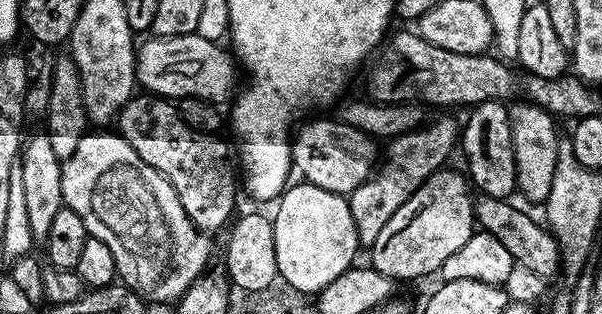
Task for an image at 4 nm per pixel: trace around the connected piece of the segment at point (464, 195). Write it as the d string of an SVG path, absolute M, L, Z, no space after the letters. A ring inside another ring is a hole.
M439 170L431 174L419 188L410 195L408 202L388 218L384 230L376 238L376 242L368 249L369 267L374 268L388 279L401 282L401 280L414 280L417 276L430 276L437 273L444 266L452 254L456 254L468 242L468 238L476 231L474 217L475 197L472 193L472 184L461 171L446 172Z

